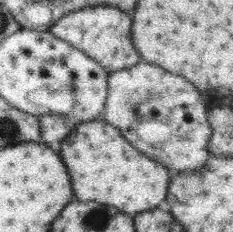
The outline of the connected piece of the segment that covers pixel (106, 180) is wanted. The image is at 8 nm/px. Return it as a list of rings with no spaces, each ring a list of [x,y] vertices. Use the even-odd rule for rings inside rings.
[[[102,118],[90,122],[79,122],[73,131],[60,143],[59,153],[63,163],[66,165],[75,200],[84,202],[99,202],[106,206],[116,208],[130,216],[156,208],[168,194],[169,181],[173,173],[163,164],[142,154],[138,148],[134,148],[112,124],[104,122]]]

